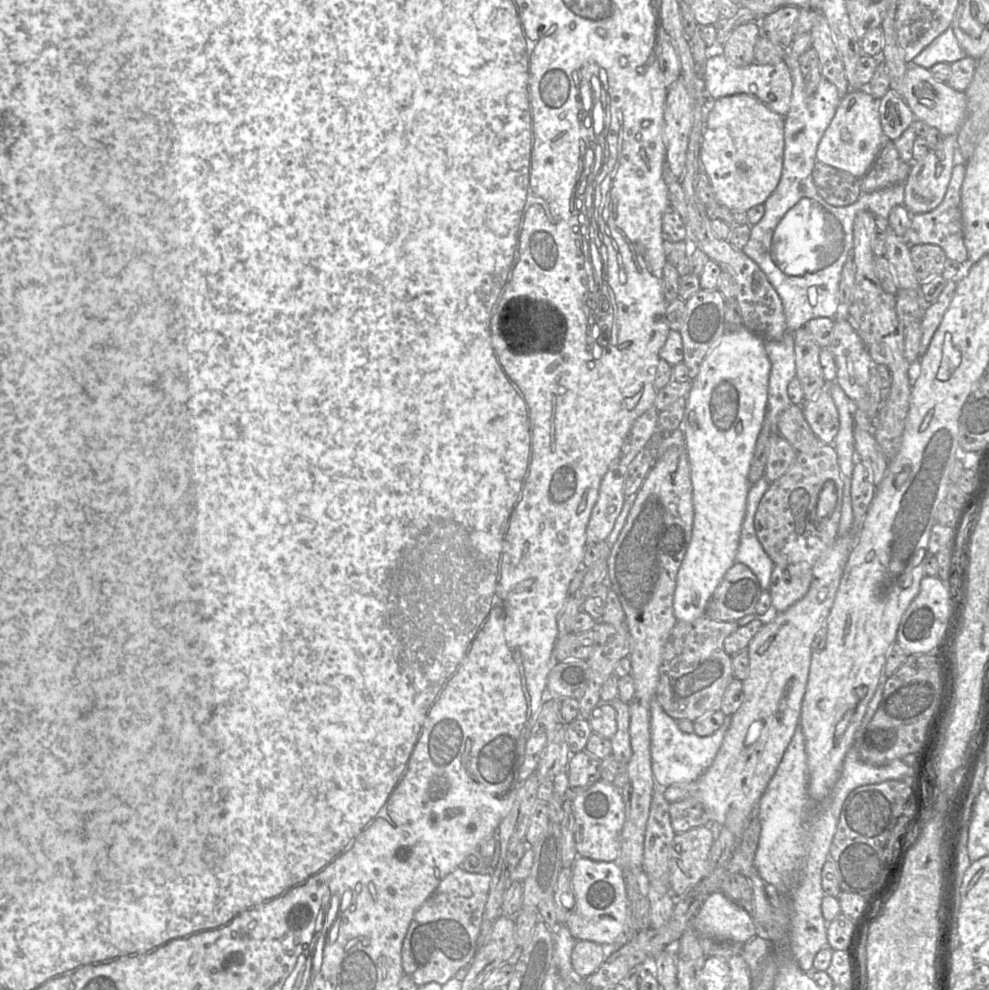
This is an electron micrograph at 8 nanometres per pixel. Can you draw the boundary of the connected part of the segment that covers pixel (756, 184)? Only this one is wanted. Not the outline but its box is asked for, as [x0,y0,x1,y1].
[700,94,784,212]

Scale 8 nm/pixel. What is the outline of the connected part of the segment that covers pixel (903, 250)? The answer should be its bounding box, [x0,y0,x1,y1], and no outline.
[884,226,921,291]

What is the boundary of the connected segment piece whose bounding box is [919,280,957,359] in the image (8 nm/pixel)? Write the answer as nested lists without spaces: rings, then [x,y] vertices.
[[[948,280],[937,300],[925,305],[921,319],[922,337],[919,346],[919,359],[925,354],[932,337],[948,309],[957,287],[957,280]]]

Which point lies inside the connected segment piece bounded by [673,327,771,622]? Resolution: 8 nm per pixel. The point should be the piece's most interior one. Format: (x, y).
(725, 409)

